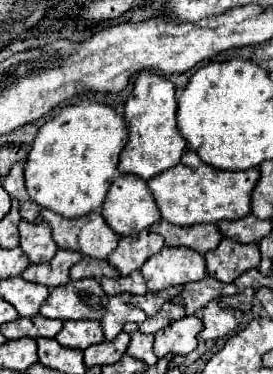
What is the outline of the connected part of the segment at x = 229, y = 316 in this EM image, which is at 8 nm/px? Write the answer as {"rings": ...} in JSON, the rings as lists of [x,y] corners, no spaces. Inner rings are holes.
{"rings":[[[209,302],[203,310],[197,310],[195,316],[199,316],[205,326],[201,332],[201,340],[217,340],[221,336],[227,336],[239,326],[235,318],[235,310],[231,308],[223,310],[219,308],[217,302]]]}

